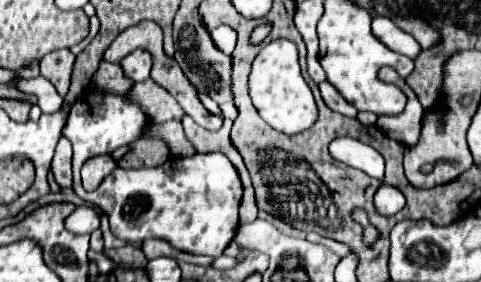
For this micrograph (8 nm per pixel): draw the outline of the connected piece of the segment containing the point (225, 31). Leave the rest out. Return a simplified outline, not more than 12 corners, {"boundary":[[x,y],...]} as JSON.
{"boundary":[[226,25],[210,33],[218,51],[234,51],[236,35]]}

